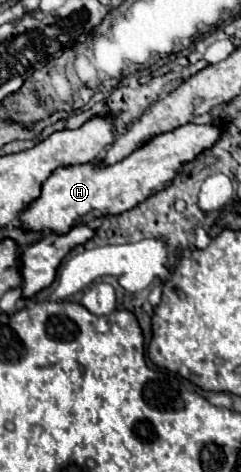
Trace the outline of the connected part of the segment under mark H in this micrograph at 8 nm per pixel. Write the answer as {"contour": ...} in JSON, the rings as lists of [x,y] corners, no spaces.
{"contour":[[[183,125],[173,131],[161,133],[145,143],[141,149],[133,151],[123,161],[99,167],[97,163],[85,163],[75,167],[61,167],[51,173],[51,177],[43,183],[41,195],[37,201],[31,201],[21,213],[21,229],[23,231],[51,231],[51,233],[67,233],[77,223],[89,223],[93,217],[119,215],[123,211],[133,209],[147,197],[155,195],[167,187],[177,169],[183,163],[193,161],[201,151],[209,149],[221,137],[221,127],[207,125]]]}

